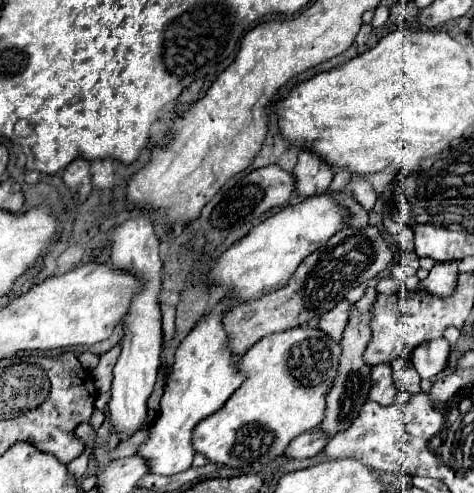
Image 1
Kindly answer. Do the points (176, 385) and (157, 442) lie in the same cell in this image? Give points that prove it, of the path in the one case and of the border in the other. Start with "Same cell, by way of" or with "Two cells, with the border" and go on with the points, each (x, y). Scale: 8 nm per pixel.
Same cell, by way of (171, 425), (156, 440)

